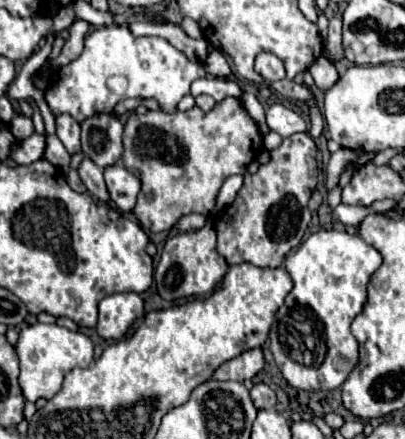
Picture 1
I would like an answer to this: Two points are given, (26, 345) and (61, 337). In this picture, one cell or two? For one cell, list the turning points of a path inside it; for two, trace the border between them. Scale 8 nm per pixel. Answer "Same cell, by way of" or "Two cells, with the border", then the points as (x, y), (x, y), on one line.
Same cell, by way of (45, 328)

